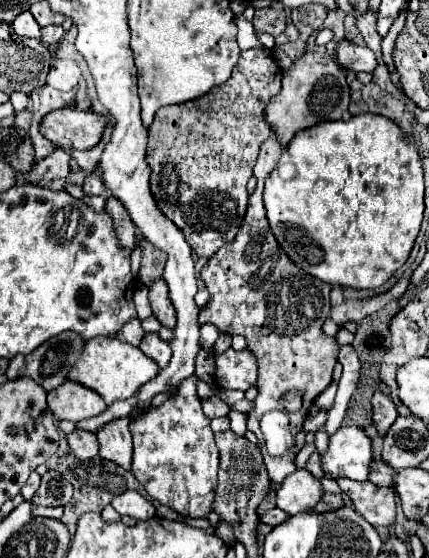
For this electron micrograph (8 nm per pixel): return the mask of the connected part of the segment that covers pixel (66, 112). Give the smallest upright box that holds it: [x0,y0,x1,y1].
[42,106,106,150]

